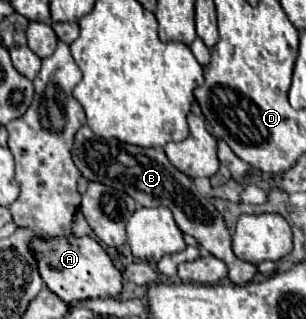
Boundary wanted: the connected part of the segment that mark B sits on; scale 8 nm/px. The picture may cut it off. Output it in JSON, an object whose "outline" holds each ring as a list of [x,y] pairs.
{"outline":[[[84,125],[76,133],[72,157],[74,157],[76,167],[88,181],[98,181],[98,183],[122,189],[128,195],[132,195],[136,203],[140,203],[142,207],[150,207],[154,205],[154,201],[158,205],[166,205],[172,211],[182,233],[192,235],[208,253],[212,253],[214,257],[226,263],[228,279],[234,285],[246,285],[254,279],[256,265],[238,259],[232,251],[232,245],[230,245],[232,235],[226,227],[224,215],[214,207],[214,203],[208,197],[198,193],[194,181],[188,175],[172,167],[172,163],[166,159],[162,149],[154,149],[154,147],[144,149],[144,147],[120,143],[116,139],[100,139],[98,135],[90,131],[88,125]]]}

